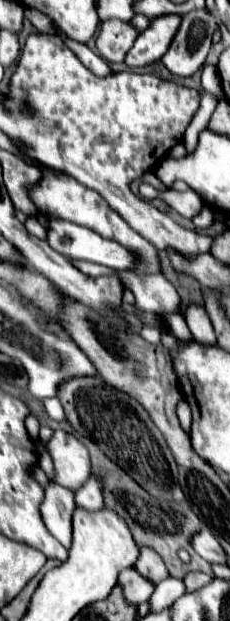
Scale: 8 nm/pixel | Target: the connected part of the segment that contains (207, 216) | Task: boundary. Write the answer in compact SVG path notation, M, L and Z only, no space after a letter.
M204 206L204 210L202 210L202 214L198 214L192 222L194 222L194 226L196 228L200 228L200 230L206 230L206 228L210 228L214 222L214 212L212 212L212 208L208 208L208 206Z

